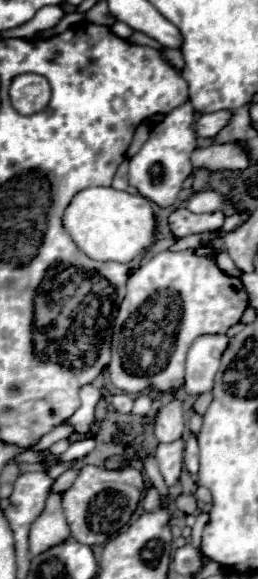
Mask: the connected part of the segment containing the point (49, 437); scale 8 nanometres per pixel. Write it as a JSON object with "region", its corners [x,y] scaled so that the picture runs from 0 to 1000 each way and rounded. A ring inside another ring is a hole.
{"region":[[[248,736],[248,739],[209,739],[202,746],[186,746],[178,753],[163,753],[147,760],[147,767],[132,767],[116,777],[124,781],[171,781],[171,777],[194,775],[205,784],[229,786],[264,777],[275,770],[271,763],[248,767],[279,753],[279,739],[271,736]]]}

